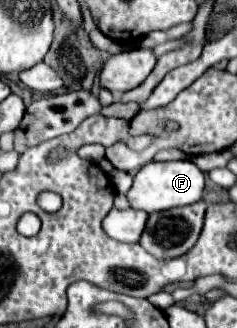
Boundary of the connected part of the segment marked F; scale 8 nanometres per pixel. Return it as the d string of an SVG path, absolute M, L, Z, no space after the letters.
M191 160L149 162L135 174L133 186L127 192L127 200L133 208L145 210L145 212L161 212L161 210L199 202L203 196L203 190L205 190L205 176Z

